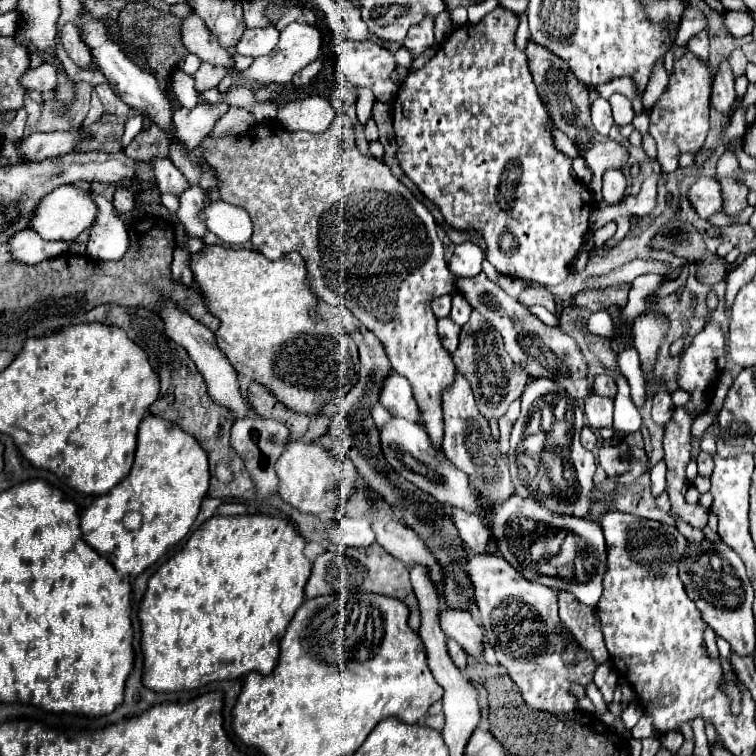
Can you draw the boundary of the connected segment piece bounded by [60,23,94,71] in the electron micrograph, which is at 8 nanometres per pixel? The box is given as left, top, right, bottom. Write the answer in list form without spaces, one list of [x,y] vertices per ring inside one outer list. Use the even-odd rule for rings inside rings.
[[[67,23],[60,32],[60,44],[68,57],[80,65],[80,69],[94,69],[92,67],[92,55],[90,49],[82,43],[82,37],[78,37],[78,28],[72,23]]]

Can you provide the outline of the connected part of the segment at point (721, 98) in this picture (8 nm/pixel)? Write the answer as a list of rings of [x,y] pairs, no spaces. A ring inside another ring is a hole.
[[[724,59],[714,75],[714,85],[712,85],[712,107],[716,111],[720,111],[722,115],[726,115],[736,99],[734,95],[734,73],[728,65],[728,61]]]

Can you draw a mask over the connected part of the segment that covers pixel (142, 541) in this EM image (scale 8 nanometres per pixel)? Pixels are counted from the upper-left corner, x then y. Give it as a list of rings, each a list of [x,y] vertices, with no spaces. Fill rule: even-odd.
[[[146,415],[138,427],[138,445],[130,473],[106,495],[94,498],[80,513],[82,539],[104,555],[118,573],[140,575],[174,547],[192,527],[200,503],[208,491],[208,455],[178,425]],[[138,511],[142,523],[134,531],[124,529],[126,513]]]

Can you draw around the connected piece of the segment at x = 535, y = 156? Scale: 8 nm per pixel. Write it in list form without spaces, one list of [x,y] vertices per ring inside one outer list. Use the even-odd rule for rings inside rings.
[[[496,7],[492,13],[488,13],[478,25],[462,25],[450,33],[450,37],[438,47],[436,55],[418,71],[410,71],[406,81],[400,85],[398,95],[392,105],[392,125],[394,125],[394,139],[396,139],[396,159],[406,177],[422,191],[424,197],[428,197],[444,215],[444,221],[456,229],[456,231],[466,231],[474,229],[476,233],[482,235],[486,243],[486,259],[502,273],[508,277],[524,279],[524,281],[536,281],[542,285],[558,285],[562,283],[570,271],[572,271],[572,259],[578,253],[582,245],[582,237],[588,233],[588,215],[584,213],[586,209],[592,209],[594,197],[588,191],[588,187],[570,175],[570,163],[572,159],[560,153],[552,145],[552,131],[550,131],[550,117],[546,115],[546,107],[542,99],[536,93],[536,85],[532,81],[526,53],[520,51],[514,45],[514,33],[518,27],[518,17],[504,7]]]

